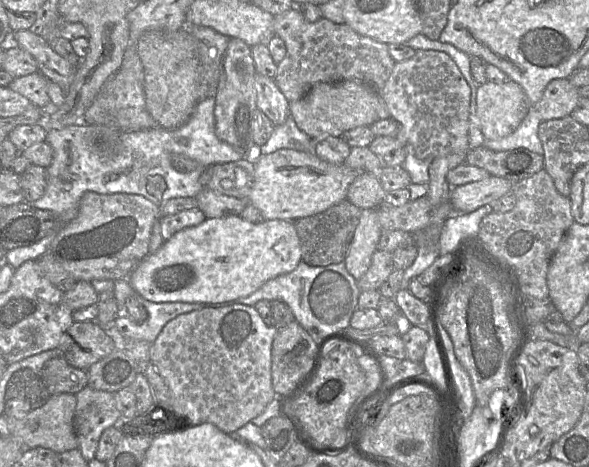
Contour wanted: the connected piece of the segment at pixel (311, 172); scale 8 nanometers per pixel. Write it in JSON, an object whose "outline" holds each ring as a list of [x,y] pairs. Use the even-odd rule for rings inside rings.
{"outline":[[[279,149],[268,155],[261,155],[255,163],[254,186],[247,203],[259,209],[265,220],[287,220],[294,222],[297,219],[321,213],[347,199],[347,191],[350,184],[361,172],[368,171],[357,171],[345,164],[336,165],[328,163],[312,152]]]}

